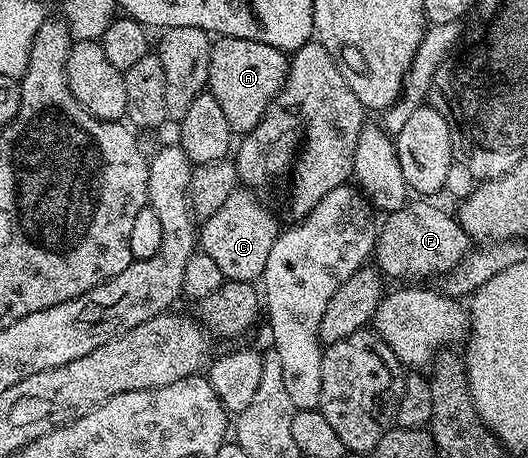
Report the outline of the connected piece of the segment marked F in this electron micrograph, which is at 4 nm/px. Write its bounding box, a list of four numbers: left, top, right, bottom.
[373,202,469,277]

